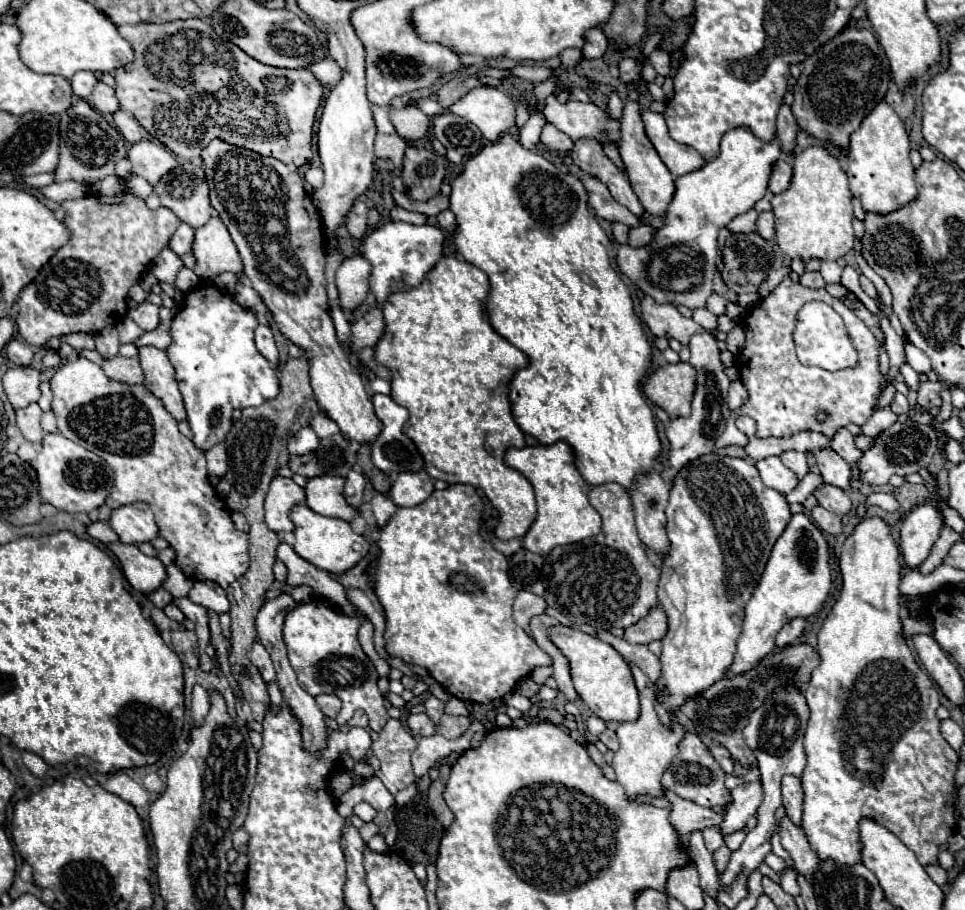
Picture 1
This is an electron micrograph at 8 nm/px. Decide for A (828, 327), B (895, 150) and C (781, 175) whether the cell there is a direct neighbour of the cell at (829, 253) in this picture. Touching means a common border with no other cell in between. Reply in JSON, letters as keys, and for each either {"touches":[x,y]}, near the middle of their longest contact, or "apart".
{"A":"apart","B":{"touches":[847,180]},"C":{"touches":[791,179]}}

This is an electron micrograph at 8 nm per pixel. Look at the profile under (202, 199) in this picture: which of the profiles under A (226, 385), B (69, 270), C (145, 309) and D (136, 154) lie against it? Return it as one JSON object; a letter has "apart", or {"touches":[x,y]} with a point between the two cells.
{"A":"apart","B":{"touches":[173,212]},"C":"apart","D":{"touches":[166,174]}}

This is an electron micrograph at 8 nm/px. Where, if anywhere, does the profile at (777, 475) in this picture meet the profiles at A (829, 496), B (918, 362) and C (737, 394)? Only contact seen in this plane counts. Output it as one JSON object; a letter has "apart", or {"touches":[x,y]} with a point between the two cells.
{"A":"apart","B":"apart","C":"apart"}

